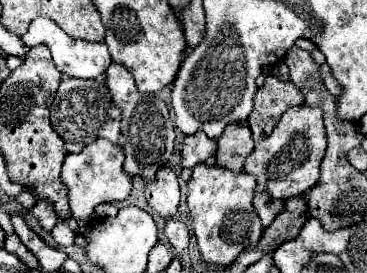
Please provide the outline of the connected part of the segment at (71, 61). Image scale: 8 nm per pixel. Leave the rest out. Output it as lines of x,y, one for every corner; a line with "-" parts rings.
38,16
36,20
30,22
26,34
22,36
22,42
24,42
28,48
46,44
46,46
50,48
50,52
52,52
52,60
54,60
56,68
58,68
64,76
70,76
70,78
98,78
100,74
106,72
106,68
108,68
110,62
112,62
108,47
104,41
86,42
71,38
60,26
56,26
52,20
48,20
48,18
44,18
44,16

